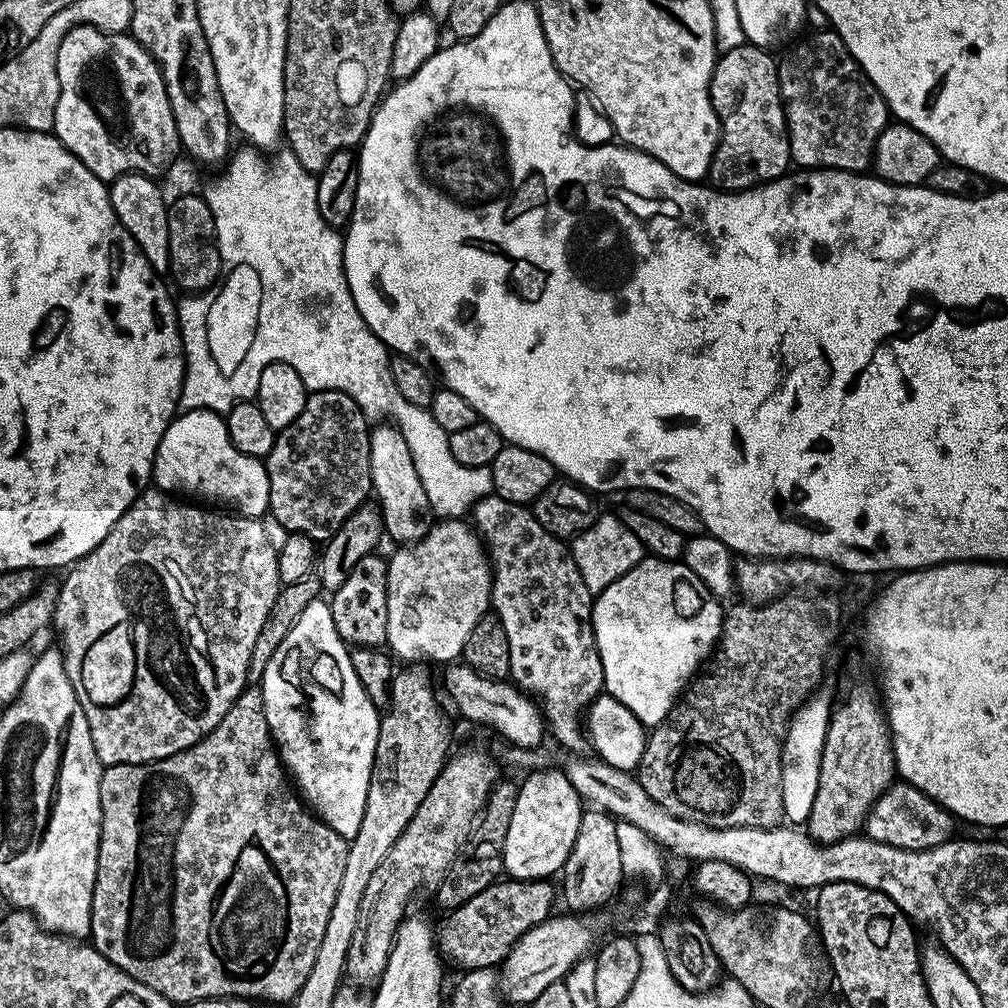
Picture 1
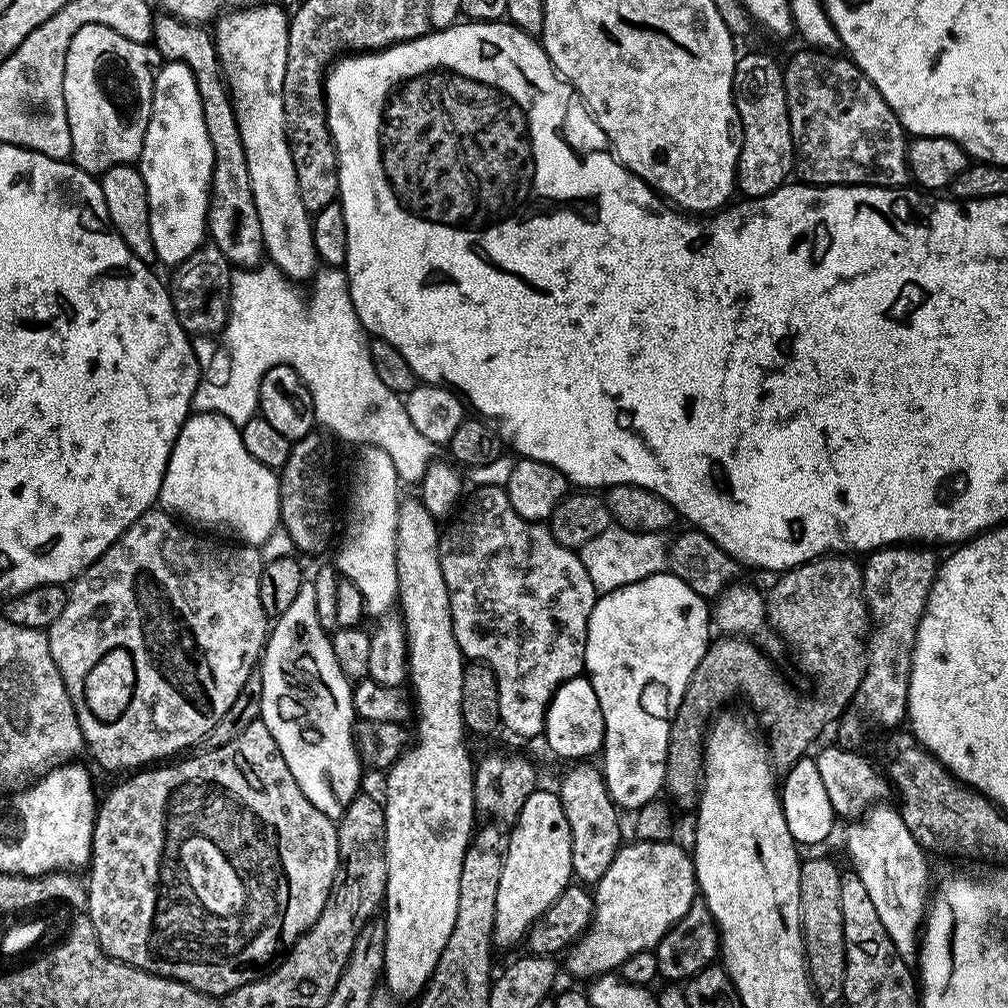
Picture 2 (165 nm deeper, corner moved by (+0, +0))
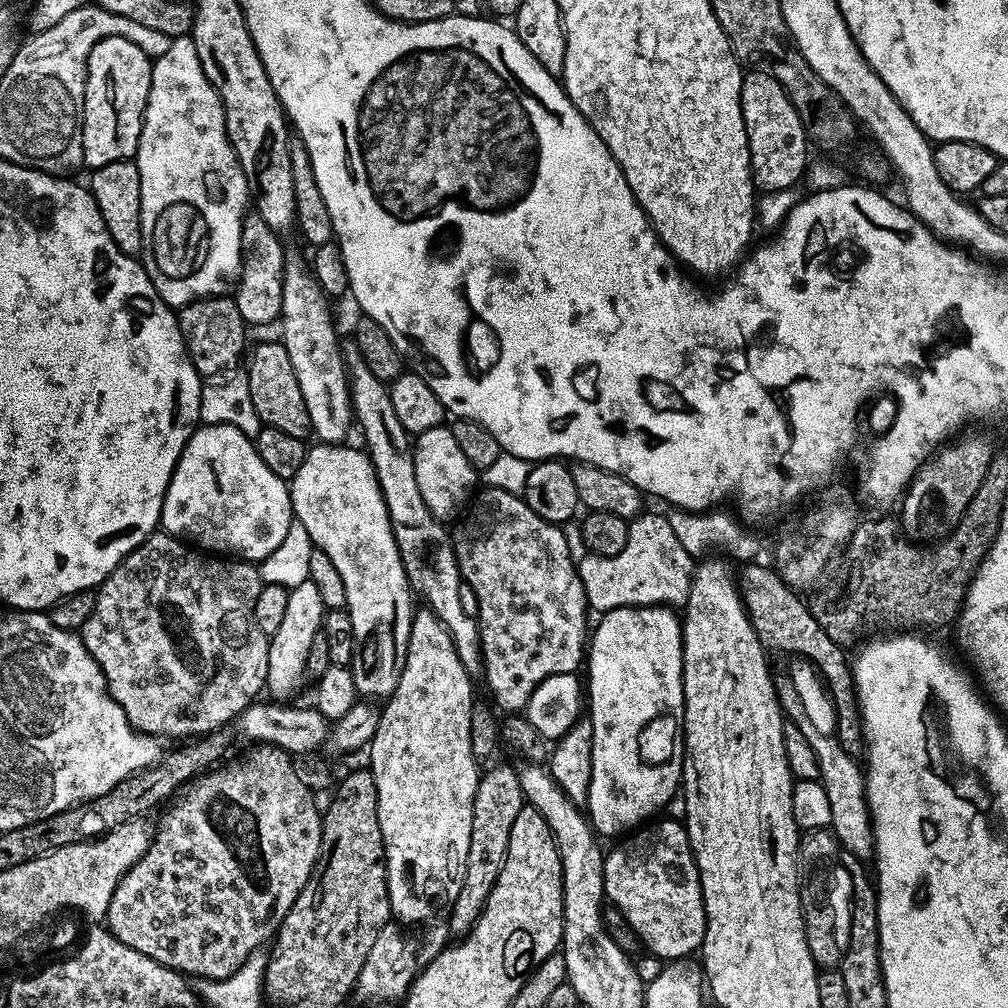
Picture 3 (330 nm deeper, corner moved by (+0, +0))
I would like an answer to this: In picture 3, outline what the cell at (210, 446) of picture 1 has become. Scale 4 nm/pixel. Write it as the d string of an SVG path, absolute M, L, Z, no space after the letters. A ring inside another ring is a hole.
M204 424L197 427L186 442L172 472L162 502L159 527L168 535L183 538L201 549L249 562L261 562L280 546L295 516L306 528L313 545L321 548L330 557L330 562L334 562L338 574L342 574L342 586L346 586L346 611L354 634L354 654L350 667L357 693L364 698L387 698L398 686L398 678L406 662L414 615L414 593L408 587L406 570L394 542L386 502L382 498L376 471L367 451L359 447L347 448L349 445L344 442L316 442L313 445L308 448L298 474L290 482L291 502L287 481L278 478L258 457L251 437L229 424Z

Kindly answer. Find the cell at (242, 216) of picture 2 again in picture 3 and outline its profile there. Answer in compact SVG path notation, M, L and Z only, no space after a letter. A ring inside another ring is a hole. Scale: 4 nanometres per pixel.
M255 210L249 211L242 222L242 246L240 247L240 275L234 285L234 299L238 306L238 314L242 314L245 325L272 324L280 318L282 310L282 282L284 281L284 262L286 253L280 245L281 237Z

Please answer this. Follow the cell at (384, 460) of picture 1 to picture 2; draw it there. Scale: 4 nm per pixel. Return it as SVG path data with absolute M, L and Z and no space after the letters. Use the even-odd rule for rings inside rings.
M420 498L408 500L401 499L400 509L398 510L398 530L396 531L396 565L398 566L398 606L401 607L404 617L405 628L407 630L408 640L408 666L410 669L410 687L411 695L414 697L415 720L414 727L415 742L401 753L396 763L387 769L386 776L388 781L384 784L384 796L382 795L382 803L384 806L384 825L386 826L386 842L384 849L386 850L386 870L388 877L386 878L386 890L384 891L384 902L382 905L382 919L384 921L384 929L386 930L386 942L384 943L384 971L382 973L383 983L386 985L387 991L397 997L412 996L419 997L428 985L428 979L434 974L438 958L441 957L442 950L445 949L446 942L449 941L450 930L454 927L454 920L457 917L458 909L458 886L461 884L461 871L464 855L467 852L469 840L474 833L474 825L472 819L477 819L476 803L474 802L474 794L472 793L472 777L474 775L474 756L468 753L468 748L464 745L464 736L466 737L466 729L464 727L464 719L462 718L462 680L464 678L464 669L466 661L463 654L460 653L460 643L454 638L454 630L452 629L452 615L450 614L450 598L446 590L446 578L442 578L442 562L440 561L440 534L441 525L438 526L437 517L432 516L430 510L426 508Z

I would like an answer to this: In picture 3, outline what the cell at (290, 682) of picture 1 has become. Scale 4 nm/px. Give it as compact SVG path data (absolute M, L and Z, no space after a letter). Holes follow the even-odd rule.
M306 580L298 587L291 589L286 602L286 614L278 625L278 634L268 641L268 679L267 691L273 692L273 697L292 696L300 688L300 683L306 680L306 658L310 654L310 642L314 642L314 634L322 631L326 609L322 597L314 582Z

